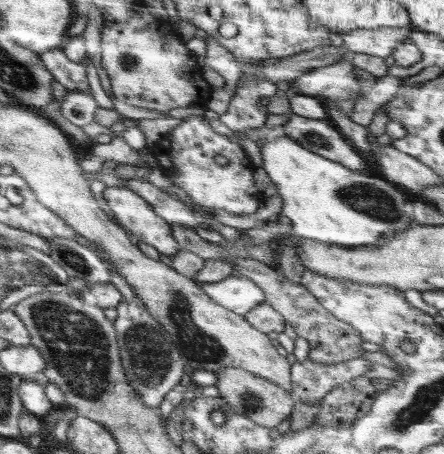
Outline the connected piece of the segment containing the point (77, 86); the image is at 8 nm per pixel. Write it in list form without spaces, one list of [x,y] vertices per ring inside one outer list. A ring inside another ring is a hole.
[[[62,48],[37,53],[43,67],[66,89],[90,93],[85,66],[66,58]]]

